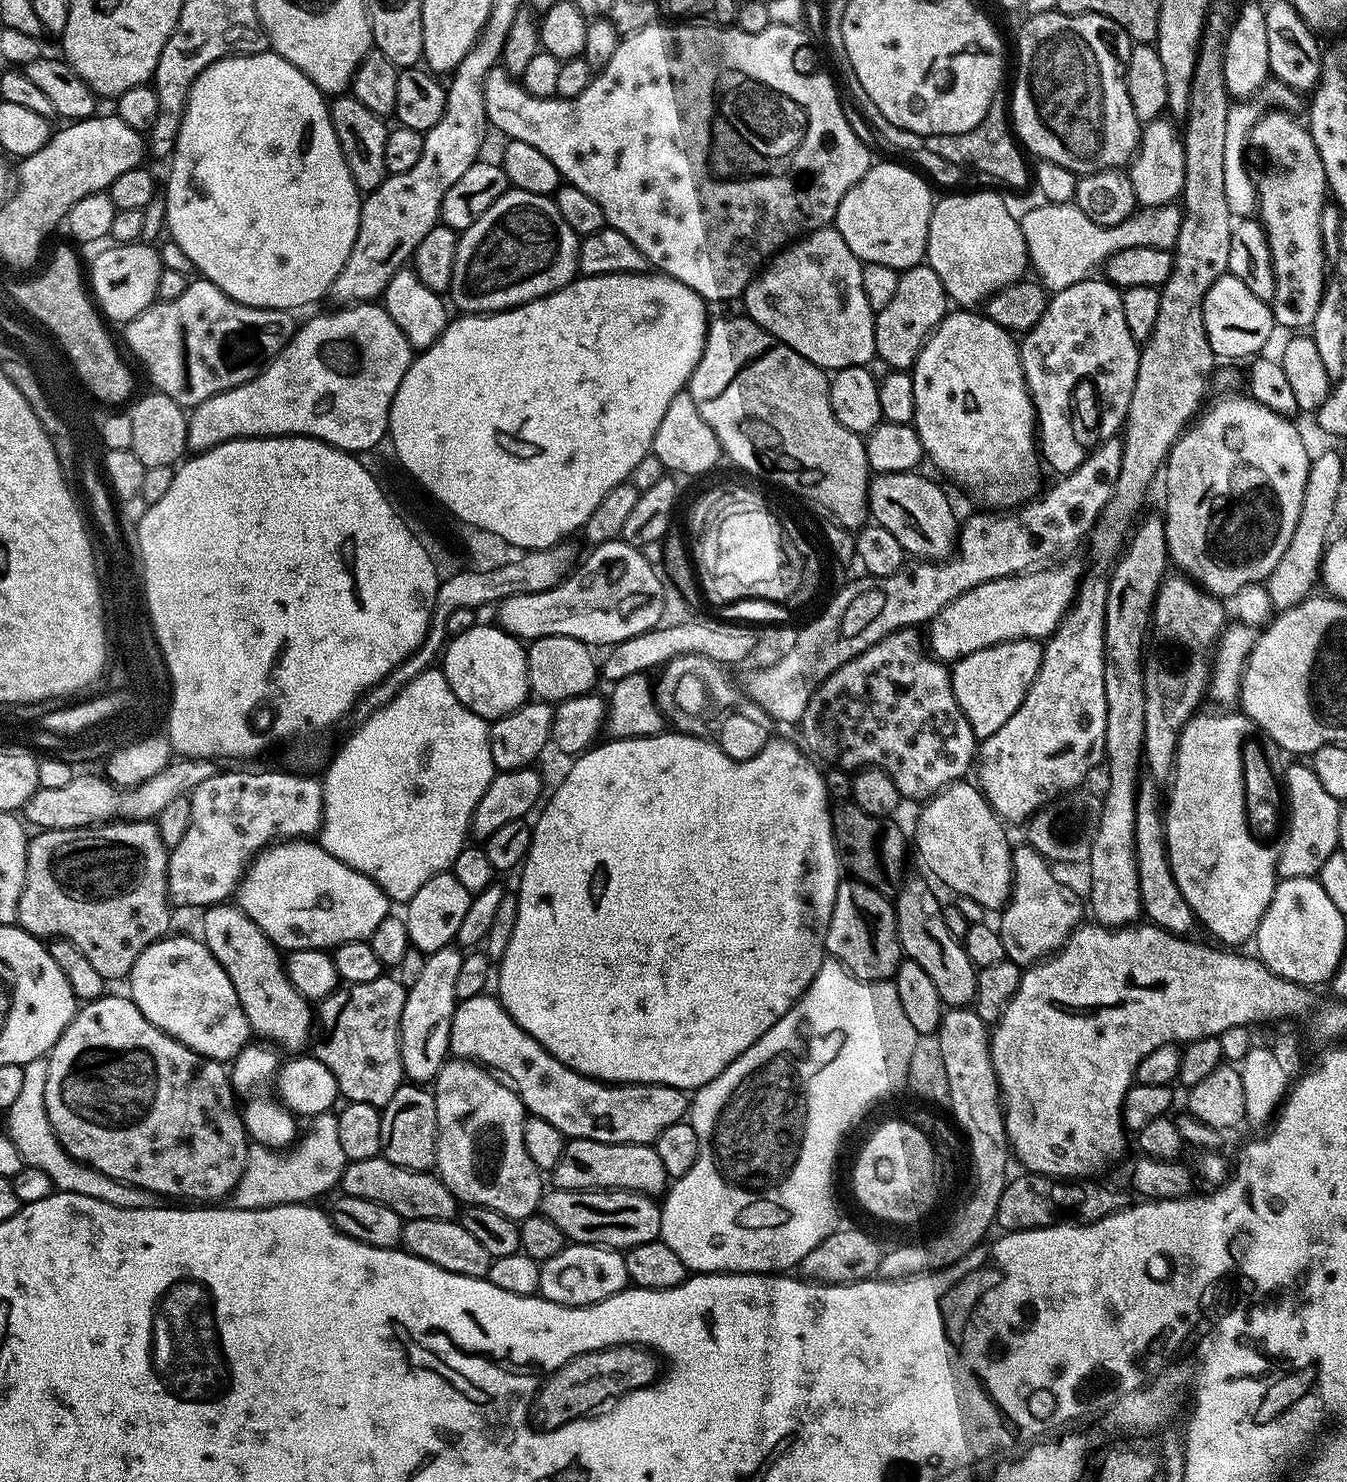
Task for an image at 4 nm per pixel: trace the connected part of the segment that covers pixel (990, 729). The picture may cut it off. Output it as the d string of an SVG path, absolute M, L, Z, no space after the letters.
M1020 656L1012 660L988 660L985 664L968 662L965 668L951 673L952 694L964 717L970 722L977 738L995 737L1003 732L1005 724L1024 705L1028 690L1036 679L1037 661Z

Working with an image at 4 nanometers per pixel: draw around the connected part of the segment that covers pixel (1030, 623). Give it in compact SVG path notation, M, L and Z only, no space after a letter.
M1061 565L1030 575L998 579L959 596L946 606L947 611L931 621L930 646L935 656L944 662L954 662L975 657L972 655L1004 642L1024 638L1046 640L1054 636L1079 589L1080 573L1073 566Z

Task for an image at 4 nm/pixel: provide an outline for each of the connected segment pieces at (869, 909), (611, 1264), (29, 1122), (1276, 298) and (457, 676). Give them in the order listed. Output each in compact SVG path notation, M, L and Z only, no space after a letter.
M854 882L856 884L841 883L834 910L830 914L830 926L824 943L827 955L837 964L843 964L845 969L858 980L865 982L888 982L895 977L896 968L902 959L900 938L896 930L896 913L894 904L868 882Z
M569 1243L540 1264L538 1292L543 1299L548 1300L551 1304L561 1304L566 1308L587 1308L600 1304L603 1300L609 1300L612 1296L617 1296L618 1293L625 1291L629 1284L626 1262L619 1251L594 1244Z
M44 1058L32 1060L24 1065L22 1087L20 1087L18 1098L14 1098L14 1102L6 1110L6 1116L8 1116L6 1135L17 1147L23 1163L29 1168L37 1168L45 1172L59 1191L82 1194L86 1198L98 1198L98 1202L106 1202L115 1208L149 1207L154 1200L153 1193L145 1192L142 1188L135 1188L133 1184L110 1178L88 1164L72 1159L67 1150L62 1147L59 1138L56 1137L56 1132L48 1124L48 1115L44 1105L47 1069L48 1062Z
M1272 112L1257 122L1250 136L1256 139L1256 149L1250 152L1250 184L1256 187L1260 224L1264 227L1268 256L1272 260L1272 316L1278 327L1304 334L1311 329L1326 291L1326 257L1320 223L1328 180L1311 131L1305 125L1303 128L1294 117Z
M467 627L460 637L449 639L442 652L442 671L450 690L460 699L460 703L474 715L483 718L499 718L516 711L529 699L528 654L525 645L515 635L494 632L490 628Z

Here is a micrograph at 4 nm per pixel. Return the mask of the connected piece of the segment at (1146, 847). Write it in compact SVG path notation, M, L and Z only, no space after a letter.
M1141 779L1136 794L1136 814L1134 826L1134 842L1136 843L1136 865L1138 866L1138 890L1140 891L1140 907L1143 915L1163 932L1171 933L1179 938L1187 937L1198 921L1186 902L1182 890L1178 890L1178 882L1174 878L1172 868L1168 865L1168 843L1164 841L1162 804L1156 801L1157 785L1151 779Z

